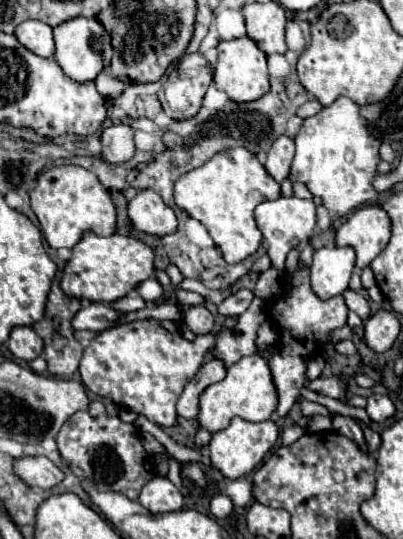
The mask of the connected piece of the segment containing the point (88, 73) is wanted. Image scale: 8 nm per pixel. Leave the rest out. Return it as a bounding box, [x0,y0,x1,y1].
[53,17,111,83]

